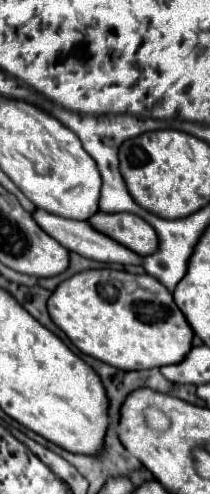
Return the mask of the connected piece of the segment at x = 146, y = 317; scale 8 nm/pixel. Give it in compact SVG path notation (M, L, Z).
M87 269L57 285L47 301L51 321L85 355L91 355L119 369L147 369L179 363L191 349L193 331L183 313L173 303L173 295L151 275L131 275L115 269Z

